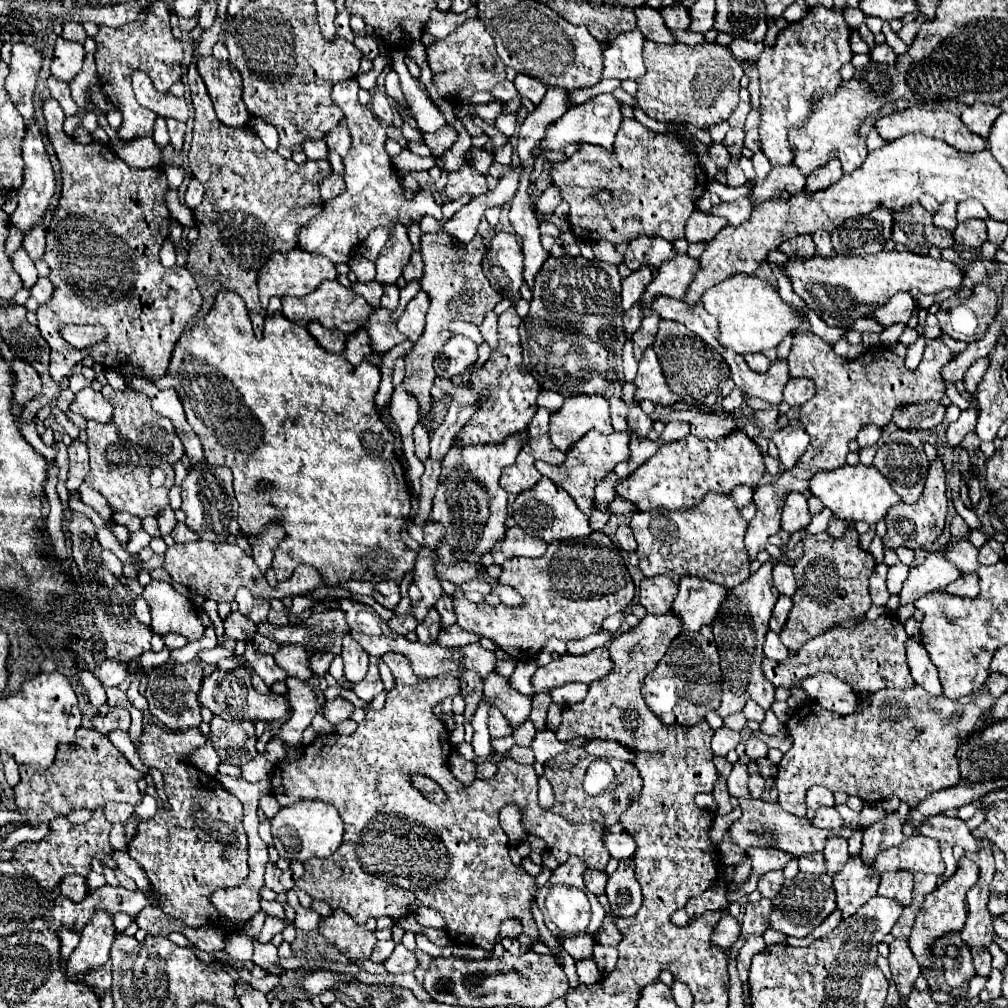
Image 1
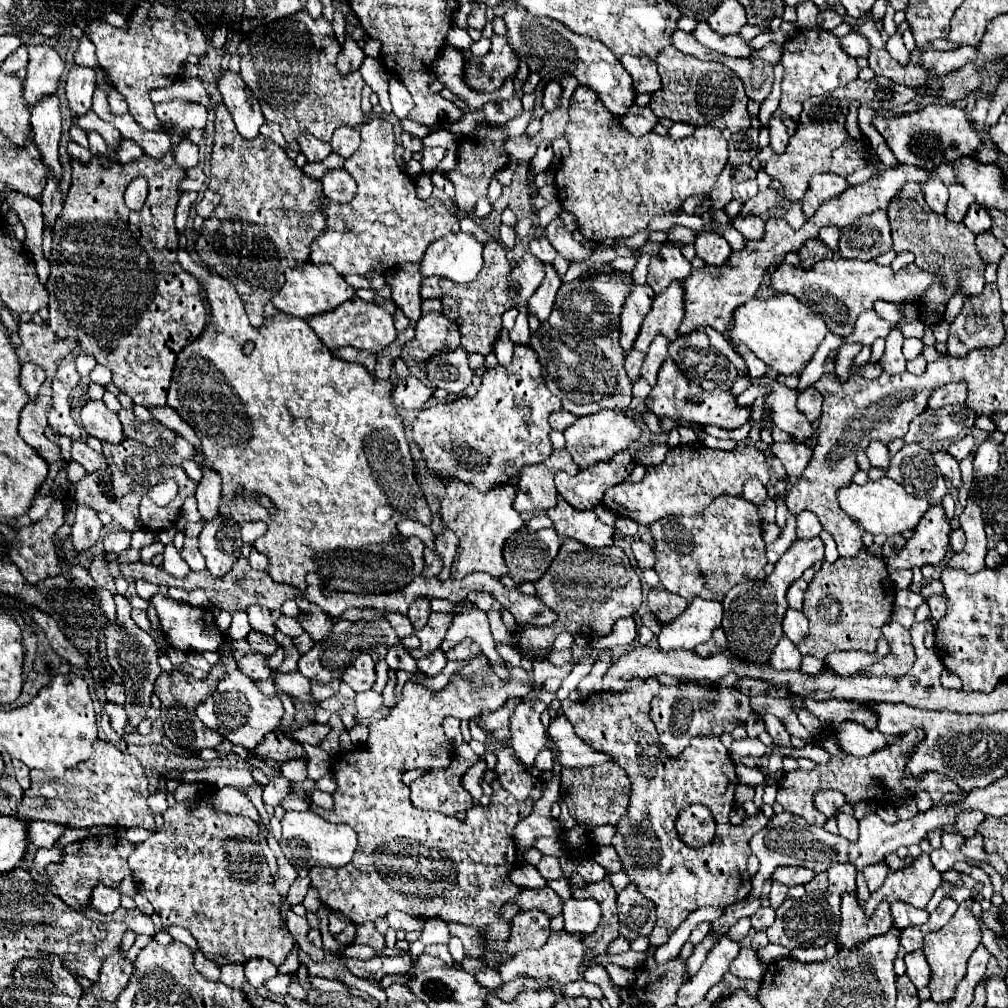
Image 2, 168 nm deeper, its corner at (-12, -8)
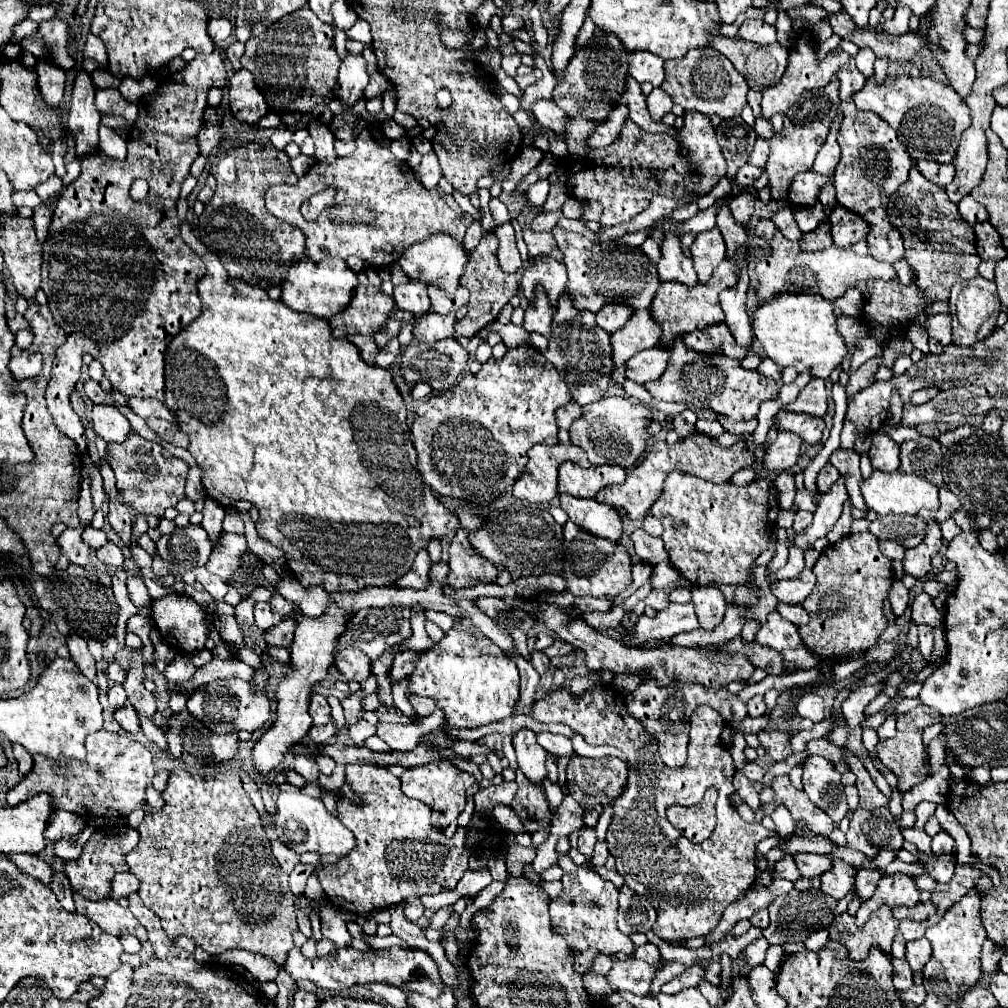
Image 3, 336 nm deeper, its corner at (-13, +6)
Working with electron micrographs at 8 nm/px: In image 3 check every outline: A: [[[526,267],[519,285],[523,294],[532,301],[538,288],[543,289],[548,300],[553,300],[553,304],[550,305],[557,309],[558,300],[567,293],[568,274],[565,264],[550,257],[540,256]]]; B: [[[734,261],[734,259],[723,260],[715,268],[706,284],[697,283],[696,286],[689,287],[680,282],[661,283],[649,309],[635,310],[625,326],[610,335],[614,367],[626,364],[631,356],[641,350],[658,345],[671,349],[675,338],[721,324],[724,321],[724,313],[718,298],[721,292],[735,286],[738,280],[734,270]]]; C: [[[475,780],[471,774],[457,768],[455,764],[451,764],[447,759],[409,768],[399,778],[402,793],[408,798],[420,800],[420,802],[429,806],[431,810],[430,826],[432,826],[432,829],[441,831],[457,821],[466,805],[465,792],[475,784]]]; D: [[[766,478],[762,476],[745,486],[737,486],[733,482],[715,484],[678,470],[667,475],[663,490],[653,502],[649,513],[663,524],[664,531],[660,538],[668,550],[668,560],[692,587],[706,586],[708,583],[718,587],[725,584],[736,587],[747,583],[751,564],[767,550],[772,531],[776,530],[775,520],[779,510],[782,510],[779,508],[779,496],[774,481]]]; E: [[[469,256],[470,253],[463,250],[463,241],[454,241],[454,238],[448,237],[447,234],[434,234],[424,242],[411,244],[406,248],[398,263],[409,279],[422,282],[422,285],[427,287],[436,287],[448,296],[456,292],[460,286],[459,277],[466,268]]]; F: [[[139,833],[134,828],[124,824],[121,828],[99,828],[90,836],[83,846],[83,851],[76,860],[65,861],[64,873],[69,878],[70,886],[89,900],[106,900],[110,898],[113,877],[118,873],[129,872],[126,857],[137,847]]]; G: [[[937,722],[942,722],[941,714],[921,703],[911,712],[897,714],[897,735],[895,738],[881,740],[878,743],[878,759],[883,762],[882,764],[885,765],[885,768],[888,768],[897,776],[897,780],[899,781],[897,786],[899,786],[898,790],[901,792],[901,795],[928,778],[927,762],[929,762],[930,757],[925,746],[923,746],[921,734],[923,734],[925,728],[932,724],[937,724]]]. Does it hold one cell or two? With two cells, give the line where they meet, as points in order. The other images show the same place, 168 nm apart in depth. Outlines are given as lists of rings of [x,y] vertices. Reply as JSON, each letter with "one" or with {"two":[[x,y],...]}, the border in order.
{"A":"one","B":{"two":[[649,309],[649,315],[660,326],[658,344]]},"C":"one","D":"one","E":"one","F":"one","G":"one"}

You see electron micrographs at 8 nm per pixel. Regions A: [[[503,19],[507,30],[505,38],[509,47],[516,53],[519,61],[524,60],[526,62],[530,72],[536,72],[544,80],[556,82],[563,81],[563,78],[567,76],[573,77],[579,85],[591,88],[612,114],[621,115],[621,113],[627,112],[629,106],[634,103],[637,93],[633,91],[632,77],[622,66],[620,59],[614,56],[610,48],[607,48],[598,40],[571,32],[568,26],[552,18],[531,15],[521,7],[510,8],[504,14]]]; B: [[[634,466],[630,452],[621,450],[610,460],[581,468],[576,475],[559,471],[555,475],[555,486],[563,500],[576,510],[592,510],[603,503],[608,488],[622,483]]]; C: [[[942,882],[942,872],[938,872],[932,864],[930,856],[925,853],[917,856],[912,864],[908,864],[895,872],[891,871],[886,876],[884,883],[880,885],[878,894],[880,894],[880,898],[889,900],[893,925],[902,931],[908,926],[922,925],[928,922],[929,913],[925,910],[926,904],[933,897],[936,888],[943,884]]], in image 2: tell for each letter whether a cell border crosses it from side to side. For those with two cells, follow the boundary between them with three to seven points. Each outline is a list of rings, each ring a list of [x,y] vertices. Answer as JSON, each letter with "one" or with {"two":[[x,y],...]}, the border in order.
{"A":"one","B":"one","C":{"two":[[890,903],[893,900],[901,899],[915,907],[924,908]]}}

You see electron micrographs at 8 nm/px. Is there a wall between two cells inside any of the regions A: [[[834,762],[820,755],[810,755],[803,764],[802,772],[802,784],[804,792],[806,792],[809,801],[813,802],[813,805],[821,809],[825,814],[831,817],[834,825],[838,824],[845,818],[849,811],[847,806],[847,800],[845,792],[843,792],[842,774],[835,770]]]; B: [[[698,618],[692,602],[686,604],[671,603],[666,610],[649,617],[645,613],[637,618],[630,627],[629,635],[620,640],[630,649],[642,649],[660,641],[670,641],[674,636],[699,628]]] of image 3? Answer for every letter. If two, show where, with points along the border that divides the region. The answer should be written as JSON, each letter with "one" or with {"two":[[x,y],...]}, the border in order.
{"A":"one","B":"one"}

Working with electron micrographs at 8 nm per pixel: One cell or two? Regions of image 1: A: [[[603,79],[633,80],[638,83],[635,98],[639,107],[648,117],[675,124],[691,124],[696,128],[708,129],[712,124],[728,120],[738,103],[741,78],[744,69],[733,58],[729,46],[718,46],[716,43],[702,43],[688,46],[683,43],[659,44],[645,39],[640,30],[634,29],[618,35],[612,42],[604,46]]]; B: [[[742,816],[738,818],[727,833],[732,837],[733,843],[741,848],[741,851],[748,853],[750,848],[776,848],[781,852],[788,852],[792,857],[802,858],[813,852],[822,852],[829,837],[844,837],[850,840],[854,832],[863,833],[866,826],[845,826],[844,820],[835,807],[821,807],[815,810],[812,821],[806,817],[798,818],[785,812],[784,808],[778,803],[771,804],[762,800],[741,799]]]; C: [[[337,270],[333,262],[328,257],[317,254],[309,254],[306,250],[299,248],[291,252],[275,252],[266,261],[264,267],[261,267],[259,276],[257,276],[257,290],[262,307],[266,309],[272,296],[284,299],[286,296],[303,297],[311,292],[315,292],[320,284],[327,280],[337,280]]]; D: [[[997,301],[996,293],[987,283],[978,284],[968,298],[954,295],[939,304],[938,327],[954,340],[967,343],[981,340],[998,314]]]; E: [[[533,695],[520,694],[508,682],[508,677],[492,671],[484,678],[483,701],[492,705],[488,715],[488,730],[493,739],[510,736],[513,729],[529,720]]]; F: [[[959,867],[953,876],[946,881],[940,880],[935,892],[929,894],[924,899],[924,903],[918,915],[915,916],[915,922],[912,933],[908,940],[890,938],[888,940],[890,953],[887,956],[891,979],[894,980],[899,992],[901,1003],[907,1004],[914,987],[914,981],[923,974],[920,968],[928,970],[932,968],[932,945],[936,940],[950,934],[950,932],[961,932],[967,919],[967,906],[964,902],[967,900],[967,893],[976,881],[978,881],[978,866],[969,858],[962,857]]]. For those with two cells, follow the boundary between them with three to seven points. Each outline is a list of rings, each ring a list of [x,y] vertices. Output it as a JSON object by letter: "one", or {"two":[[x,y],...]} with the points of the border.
{"A":{"two":[[645,39],[642,42],[642,58],[646,68],[644,73],[636,80]]},"B":{"two":[[811,821],[812,824],[820,828],[844,826]]},"C":"one","D":"one","E":{"two":[[492,707],[495,706],[497,708],[512,729]]},"F":{"two":[[907,940],[906,943],[909,949],[921,967]]}}

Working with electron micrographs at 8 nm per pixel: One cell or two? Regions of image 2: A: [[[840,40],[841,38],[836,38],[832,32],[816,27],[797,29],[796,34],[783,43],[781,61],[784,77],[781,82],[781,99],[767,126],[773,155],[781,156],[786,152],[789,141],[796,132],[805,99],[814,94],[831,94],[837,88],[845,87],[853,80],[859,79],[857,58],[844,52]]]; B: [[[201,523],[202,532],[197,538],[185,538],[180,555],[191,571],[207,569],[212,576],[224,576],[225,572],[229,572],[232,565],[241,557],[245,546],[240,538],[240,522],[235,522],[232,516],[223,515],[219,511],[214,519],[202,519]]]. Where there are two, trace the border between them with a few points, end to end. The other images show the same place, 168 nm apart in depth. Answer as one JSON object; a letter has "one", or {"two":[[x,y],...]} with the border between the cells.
{"A":"one","B":{"two":[[197,537],[199,551],[205,561],[206,568]]}}

